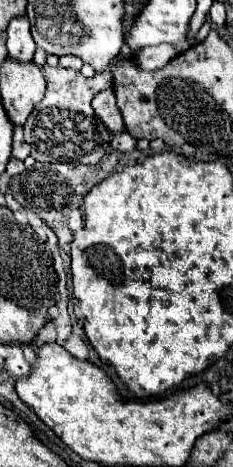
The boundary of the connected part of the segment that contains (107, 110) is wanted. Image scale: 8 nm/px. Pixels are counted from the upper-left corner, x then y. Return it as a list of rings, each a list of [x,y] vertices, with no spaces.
[[[112,89],[100,91],[92,99],[92,107],[94,107],[96,117],[106,125],[106,129],[110,133],[122,133],[124,131],[124,121],[120,117],[120,109],[116,105],[116,95]]]

